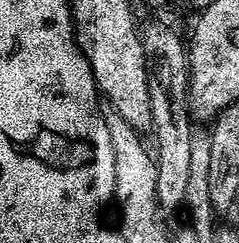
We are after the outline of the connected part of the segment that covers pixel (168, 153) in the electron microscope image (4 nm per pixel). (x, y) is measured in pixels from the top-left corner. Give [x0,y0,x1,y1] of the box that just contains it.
[143,23,194,207]

